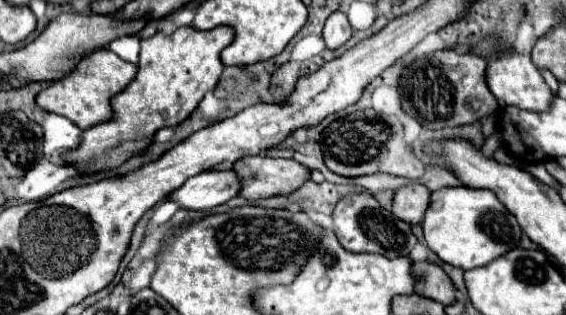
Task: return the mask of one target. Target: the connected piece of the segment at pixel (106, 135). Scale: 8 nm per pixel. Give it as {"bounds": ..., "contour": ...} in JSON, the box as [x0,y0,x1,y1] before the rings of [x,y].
{"bounds":[64,26,234,170],"contour":[[[180,26],[170,34],[154,34],[150,38],[142,38],[140,44],[140,62],[138,62],[138,74],[136,78],[112,98],[112,108],[114,108],[114,118],[110,122],[102,122],[94,128],[84,130],[82,134],[82,144],[78,150],[68,152],[64,158],[68,164],[76,166],[78,162],[96,162],[98,170],[112,170],[118,168],[124,160],[128,160],[132,154],[140,154],[148,148],[152,136],[156,130],[164,126],[174,126],[186,120],[198,102],[204,98],[206,92],[214,90],[220,74],[224,70],[224,64],[220,62],[220,52],[234,40],[234,30],[230,26],[216,26],[214,30],[194,30],[194,26]]]}

